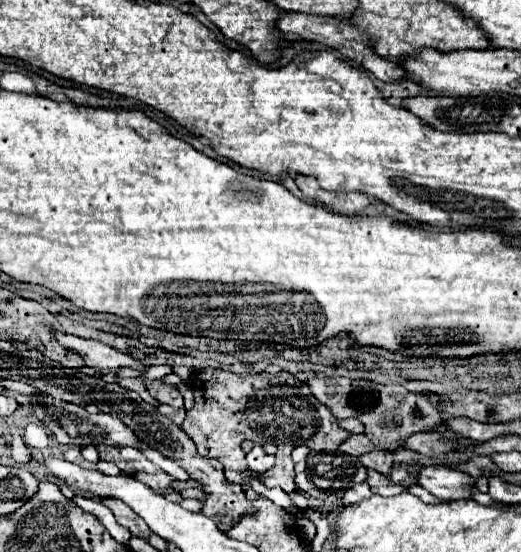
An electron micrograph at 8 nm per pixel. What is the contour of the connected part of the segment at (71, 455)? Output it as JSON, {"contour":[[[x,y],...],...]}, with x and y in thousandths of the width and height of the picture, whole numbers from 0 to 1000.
{"contour":[[[129,810],[125,821],[121,821],[121,828],[125,828],[129,835],[148,839],[148,842],[159,842],[159,846],[175,846],[175,850],[182,850],[179,839],[167,839],[167,835],[159,832],[159,824],[155,824],[155,810]]]}

